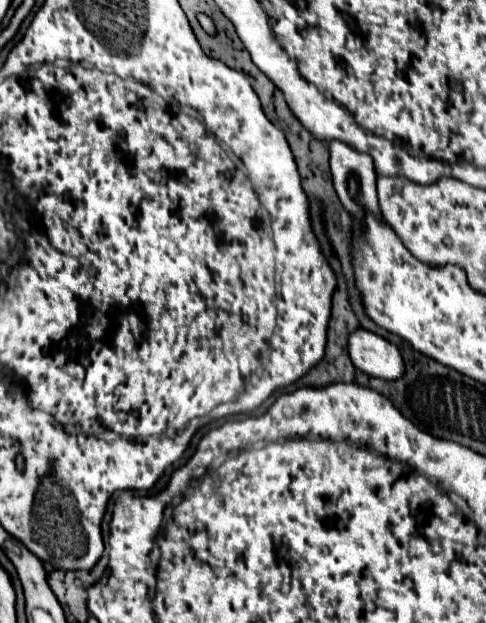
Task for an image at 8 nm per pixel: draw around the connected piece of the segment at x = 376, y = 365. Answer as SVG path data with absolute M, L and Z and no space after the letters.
M364 328L348 336L348 354L352 364L368 376L394 380L402 376L402 356L394 344Z

